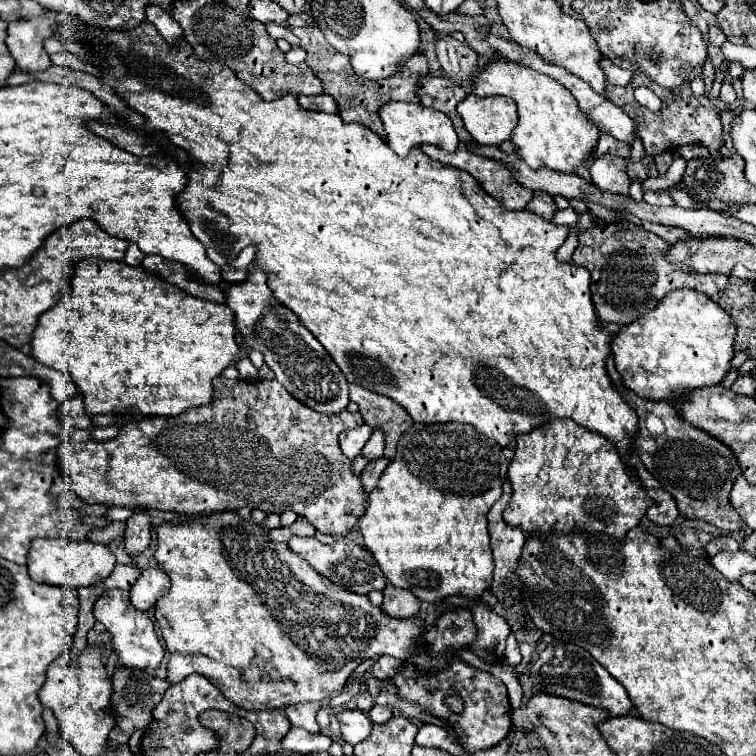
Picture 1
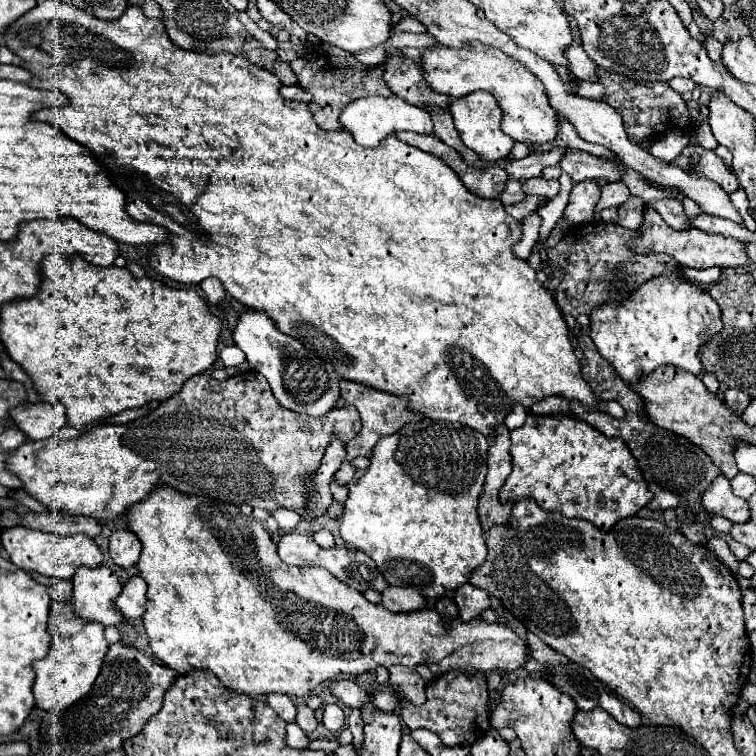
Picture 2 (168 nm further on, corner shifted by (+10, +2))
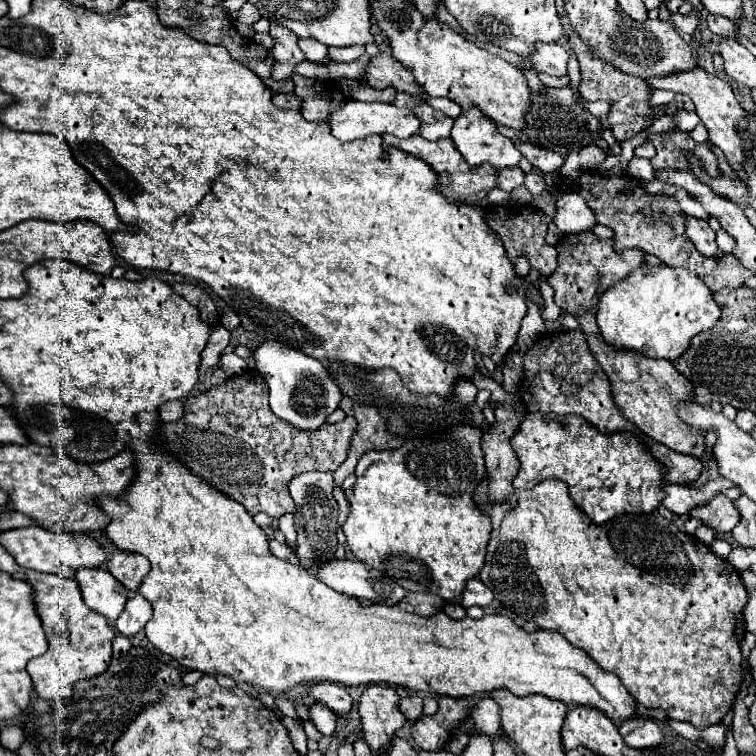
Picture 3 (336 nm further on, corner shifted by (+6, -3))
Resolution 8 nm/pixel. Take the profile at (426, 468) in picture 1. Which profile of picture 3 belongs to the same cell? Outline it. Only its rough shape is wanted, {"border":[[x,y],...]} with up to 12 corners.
{"border":[[481,430],[365,454],[351,554],[455,600],[485,562]]}

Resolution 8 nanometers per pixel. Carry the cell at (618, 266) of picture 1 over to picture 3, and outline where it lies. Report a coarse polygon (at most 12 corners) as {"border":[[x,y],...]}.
{"border":[[593,232],[561,236],[547,278],[567,314],[599,296],[643,264]]}

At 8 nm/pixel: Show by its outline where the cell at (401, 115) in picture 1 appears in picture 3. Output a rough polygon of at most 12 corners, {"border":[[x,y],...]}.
{"border":[[347,100],[329,114],[343,142],[369,134],[409,138],[417,118],[383,102]]}

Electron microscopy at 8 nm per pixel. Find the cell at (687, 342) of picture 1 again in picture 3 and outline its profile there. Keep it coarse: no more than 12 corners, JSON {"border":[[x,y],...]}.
{"border":[[645,264],[603,292],[605,342],[673,360],[715,326],[713,292]]}

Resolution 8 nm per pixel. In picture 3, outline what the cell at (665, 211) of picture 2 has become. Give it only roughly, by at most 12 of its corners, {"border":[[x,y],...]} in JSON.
{"border":[[685,218],[685,234],[707,258],[723,258],[707,220]]}

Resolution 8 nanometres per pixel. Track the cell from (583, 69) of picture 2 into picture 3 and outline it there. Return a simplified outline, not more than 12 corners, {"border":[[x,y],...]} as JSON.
{"border":[[537,42],[527,56],[533,70],[565,76],[569,54],[561,44]]}

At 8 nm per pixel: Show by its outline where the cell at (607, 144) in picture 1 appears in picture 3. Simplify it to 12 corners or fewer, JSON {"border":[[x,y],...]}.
{"border":[[523,170],[497,172],[497,186],[505,192],[523,184]]}

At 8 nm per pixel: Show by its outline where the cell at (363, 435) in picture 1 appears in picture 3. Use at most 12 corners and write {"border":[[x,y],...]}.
{"border":[[333,474],[291,480],[301,568],[335,560]]}

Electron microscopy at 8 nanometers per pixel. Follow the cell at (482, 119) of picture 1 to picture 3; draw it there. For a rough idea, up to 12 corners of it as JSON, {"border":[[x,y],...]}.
{"border":[[477,108],[461,112],[451,140],[469,166],[517,166],[521,152]]}

